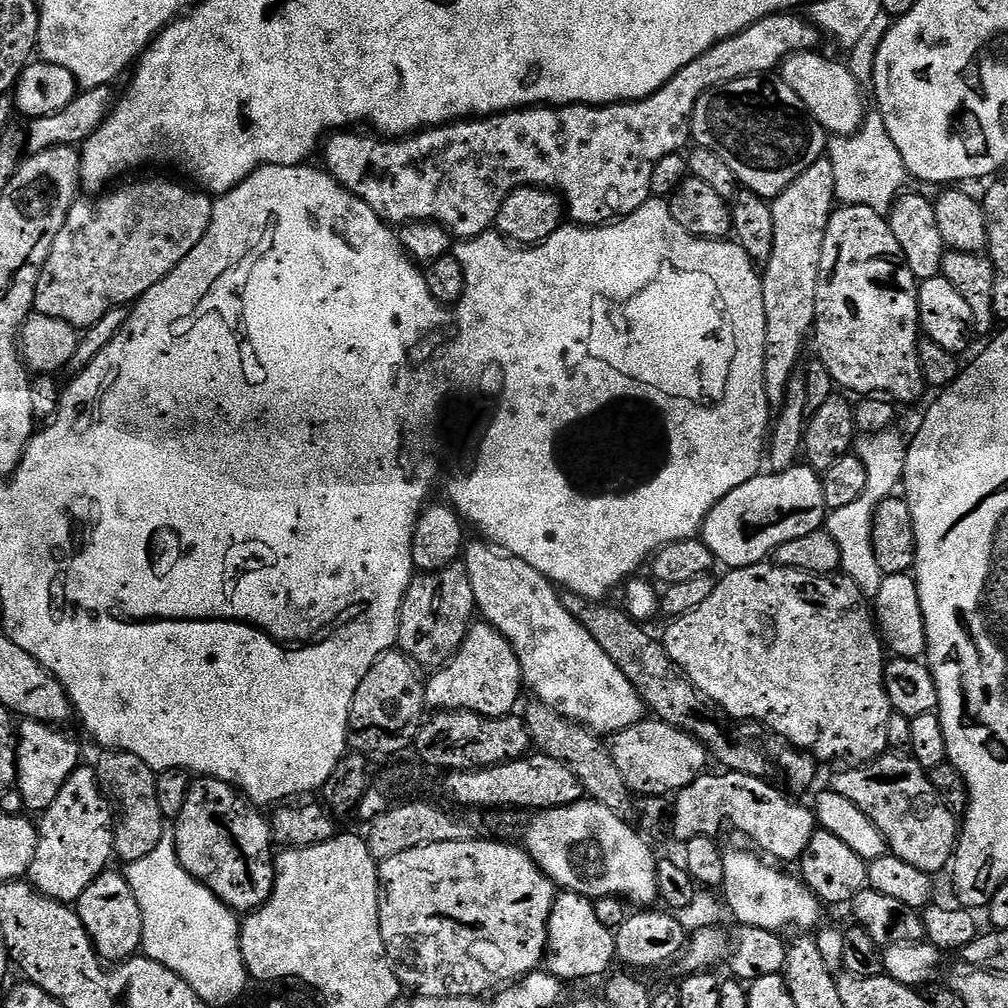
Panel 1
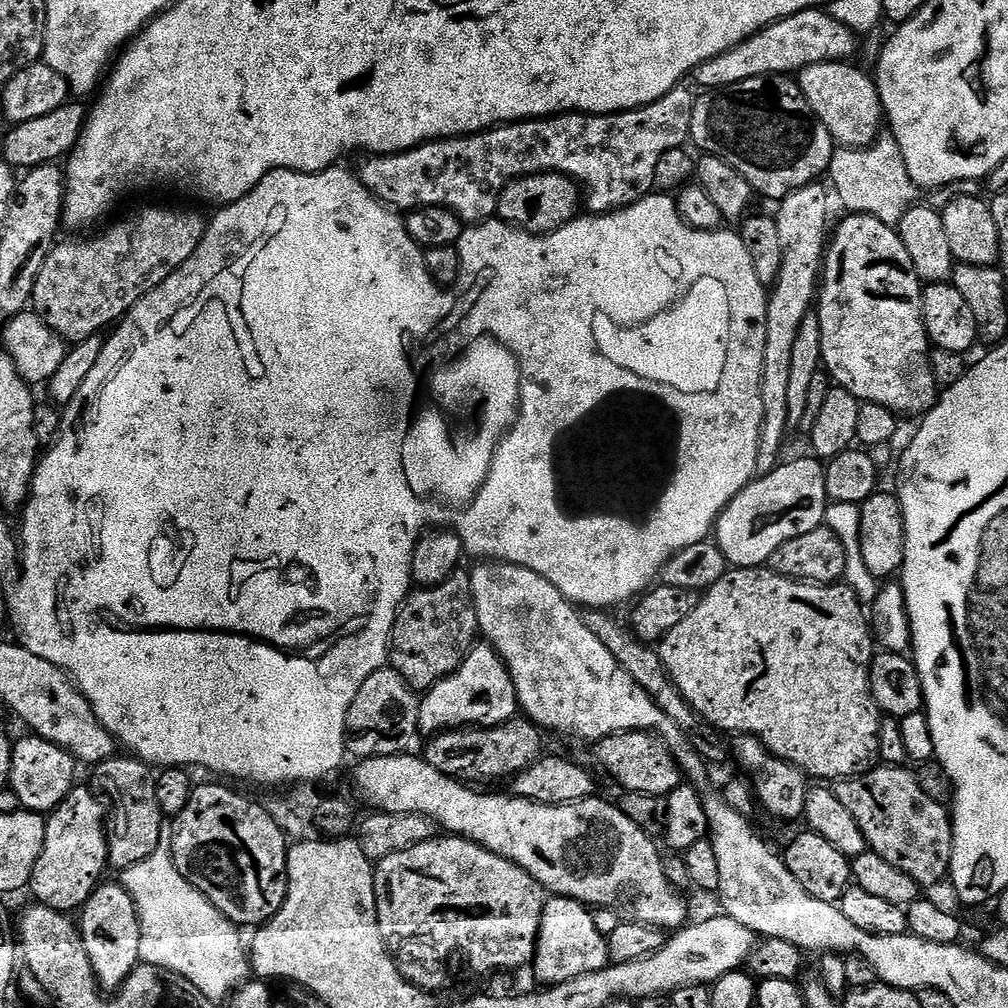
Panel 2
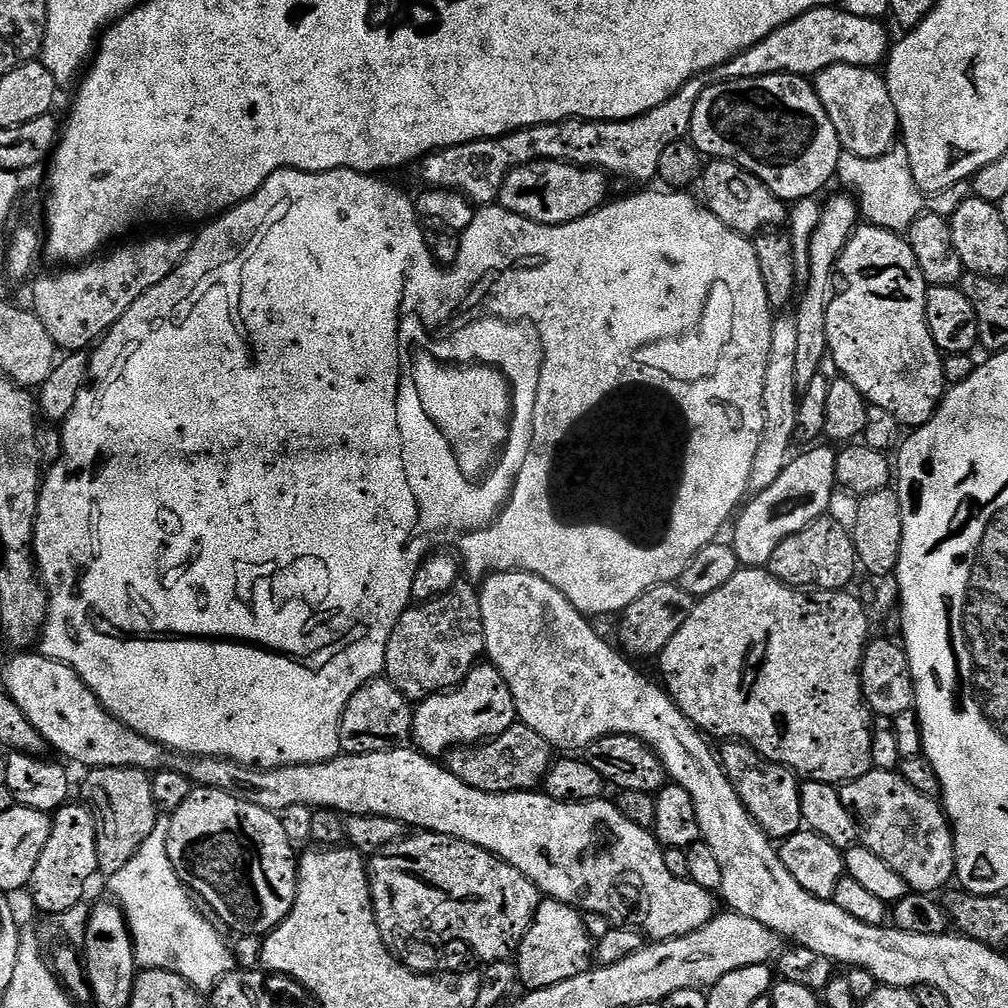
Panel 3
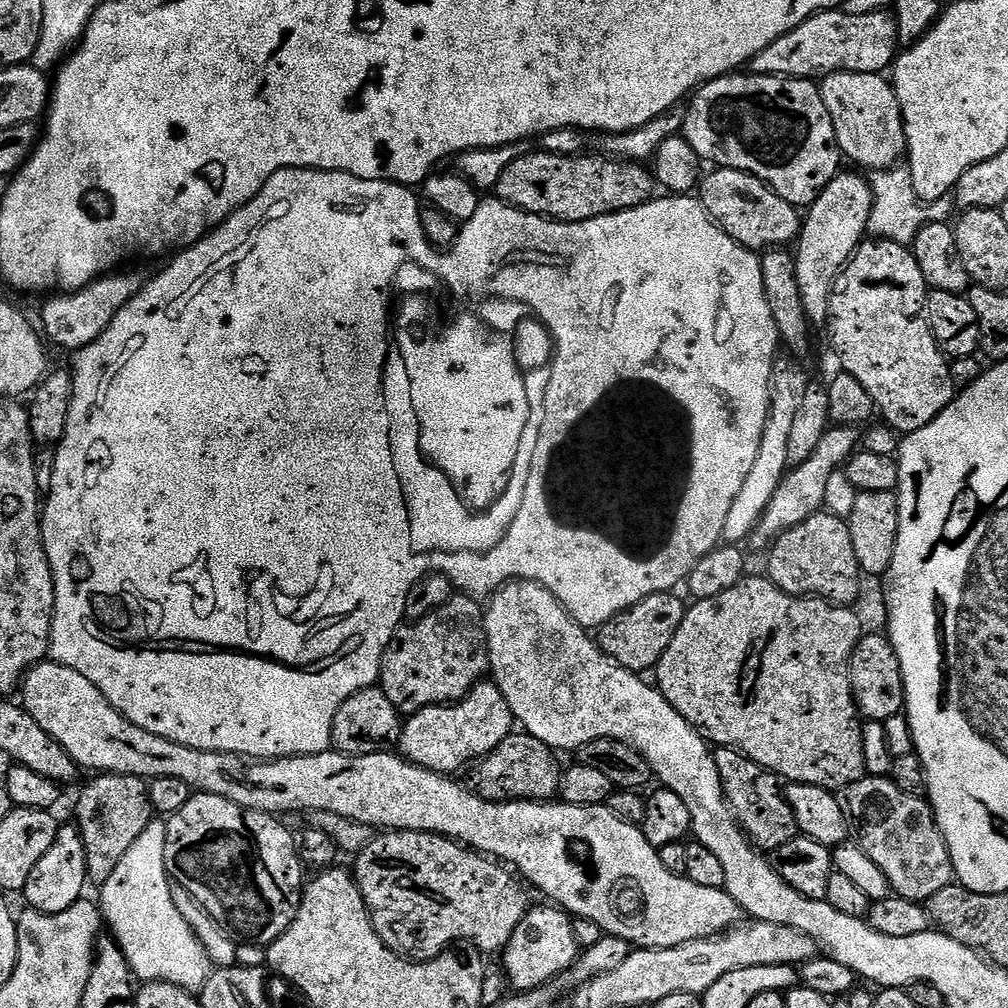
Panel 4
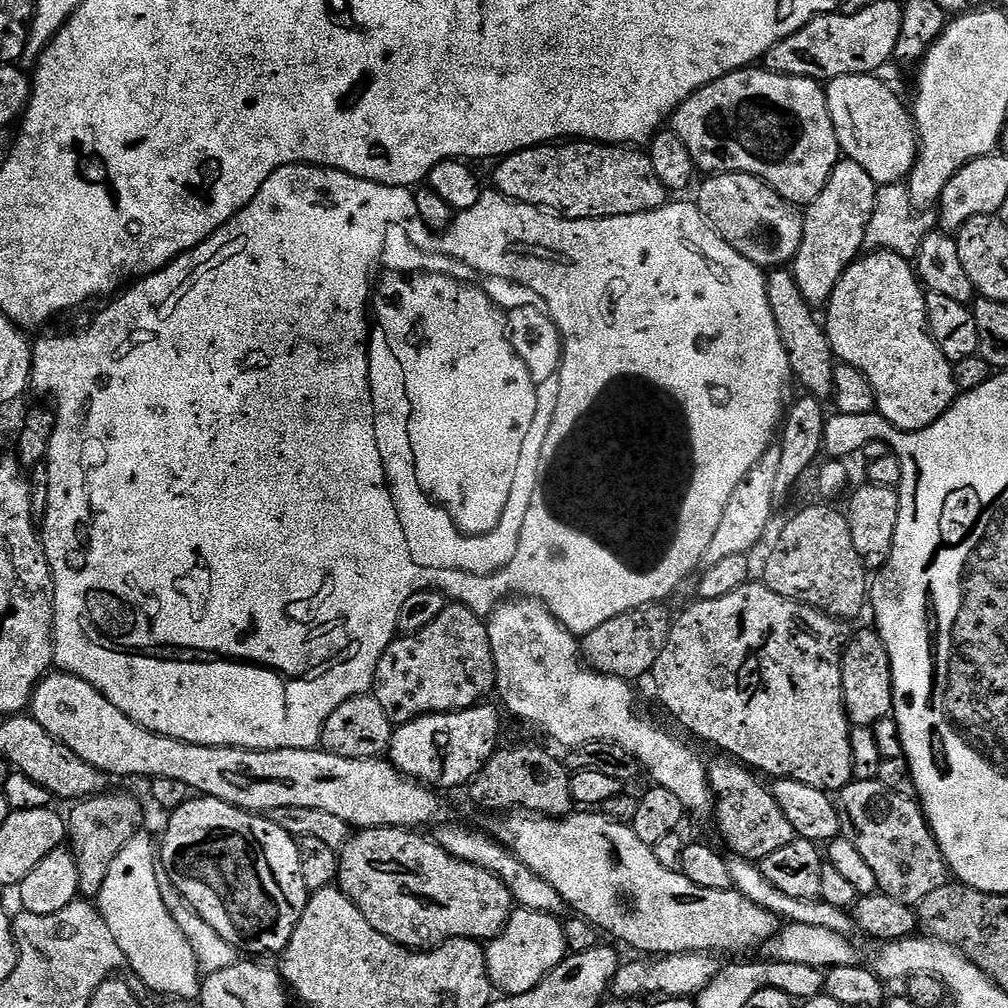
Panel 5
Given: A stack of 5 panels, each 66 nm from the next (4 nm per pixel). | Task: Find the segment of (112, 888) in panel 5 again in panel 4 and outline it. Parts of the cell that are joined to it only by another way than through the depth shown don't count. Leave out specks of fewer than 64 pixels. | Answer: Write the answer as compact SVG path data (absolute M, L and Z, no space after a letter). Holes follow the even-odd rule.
M152 828L142 830L134 846L122 854L122 862L99 889L98 903L104 923L110 929L137 981L165 980L188 992L199 994L214 971L202 942L178 914L170 898L170 877L164 865L166 838Z

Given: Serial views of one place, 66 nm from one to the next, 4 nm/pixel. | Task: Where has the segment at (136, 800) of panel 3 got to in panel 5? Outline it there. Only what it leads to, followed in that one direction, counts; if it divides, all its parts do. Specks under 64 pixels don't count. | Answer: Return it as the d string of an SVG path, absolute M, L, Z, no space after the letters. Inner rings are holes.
M105 790L98 796L89 796L87 800L82 800L71 805L72 813L67 813L66 823L68 825L67 843L72 849L74 858L78 862L78 886L80 896L84 898L99 897L102 890L102 882L106 882L106 874L110 874L110 866L114 863L114 858L118 858L118 850L134 838L136 832L141 831L144 820L144 808L128 792L112 792Z

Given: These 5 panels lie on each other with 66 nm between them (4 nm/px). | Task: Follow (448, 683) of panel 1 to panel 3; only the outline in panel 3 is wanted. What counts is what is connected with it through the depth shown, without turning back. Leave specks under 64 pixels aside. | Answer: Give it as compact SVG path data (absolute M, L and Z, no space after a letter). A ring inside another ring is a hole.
M481 662L470 670L459 688L450 688L436 696L427 696L412 713L411 743L417 752L433 758L443 757L454 748L493 740L517 723L514 698L494 665Z

